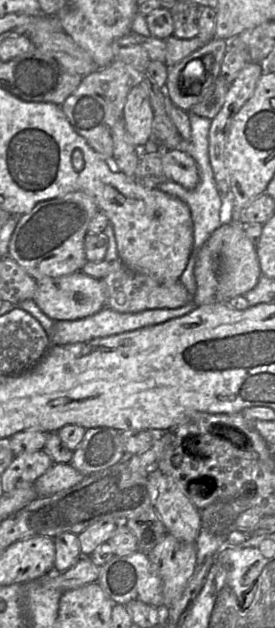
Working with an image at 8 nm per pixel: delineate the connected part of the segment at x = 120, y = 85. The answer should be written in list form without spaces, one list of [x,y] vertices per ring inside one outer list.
[[[114,60],[110,65],[83,76],[76,90],[61,105],[75,131],[104,159],[113,155],[111,128],[122,119],[127,95],[139,81],[140,76],[141,74],[130,65]]]

